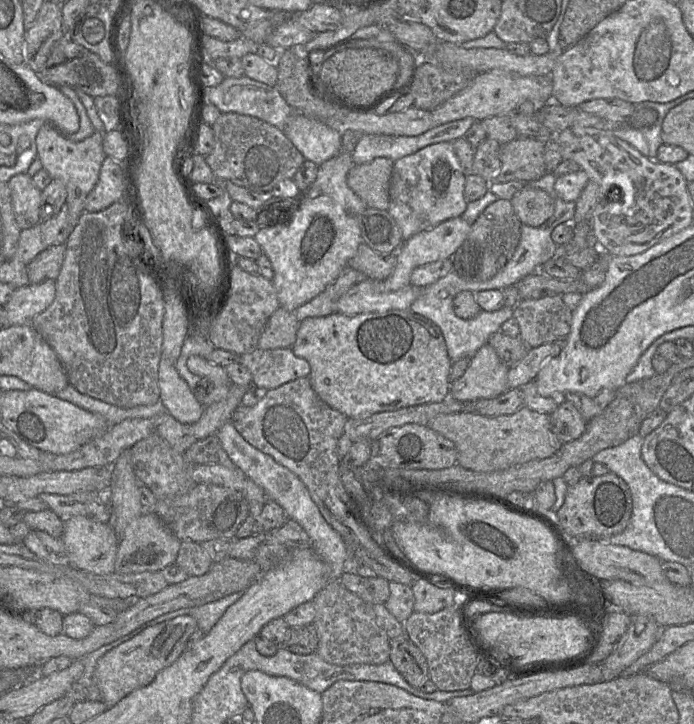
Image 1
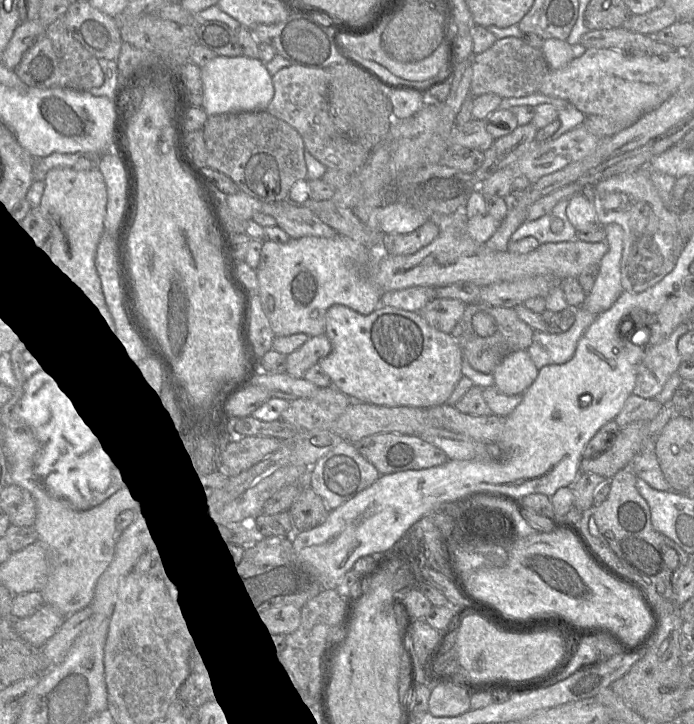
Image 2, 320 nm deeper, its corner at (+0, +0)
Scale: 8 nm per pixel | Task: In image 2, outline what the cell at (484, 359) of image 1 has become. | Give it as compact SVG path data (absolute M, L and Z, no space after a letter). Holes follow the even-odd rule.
M527 350L507 355L494 369L494 386L507 395L523 394L537 378L539 369Z

